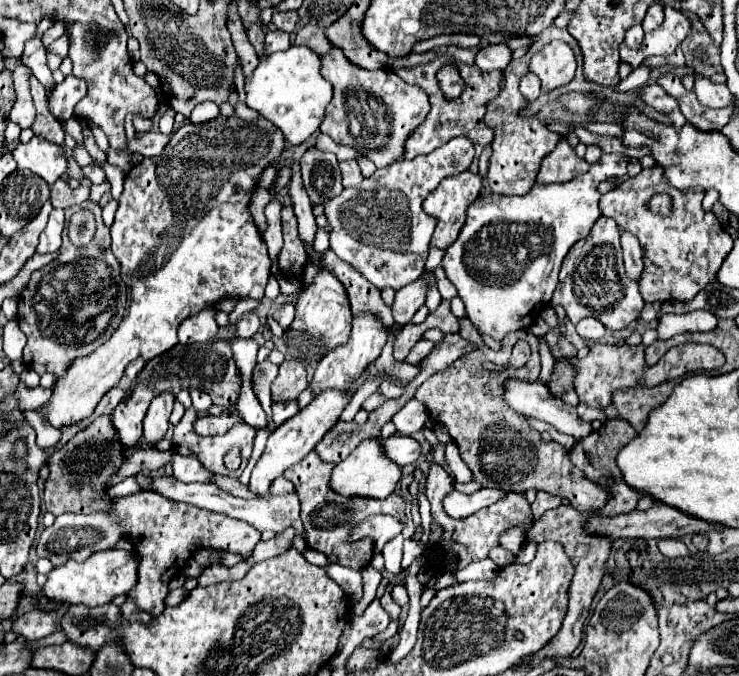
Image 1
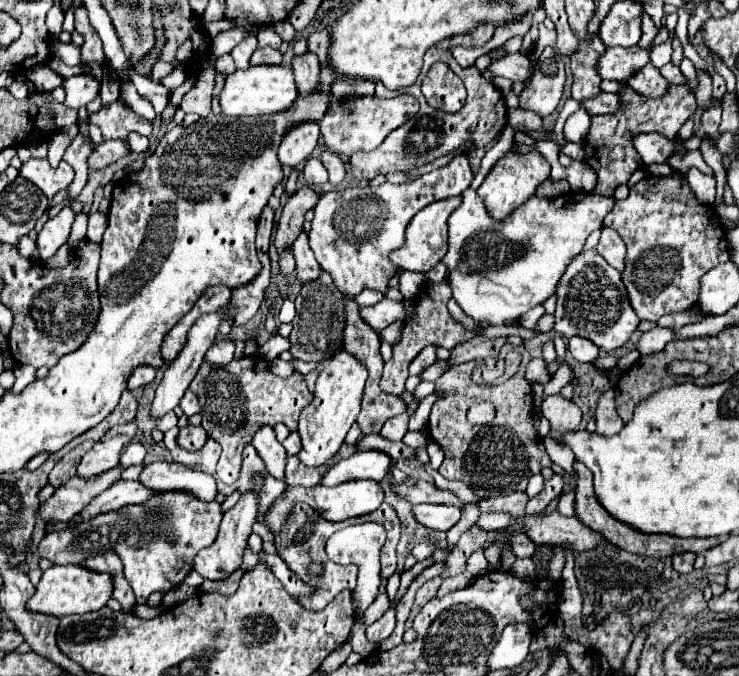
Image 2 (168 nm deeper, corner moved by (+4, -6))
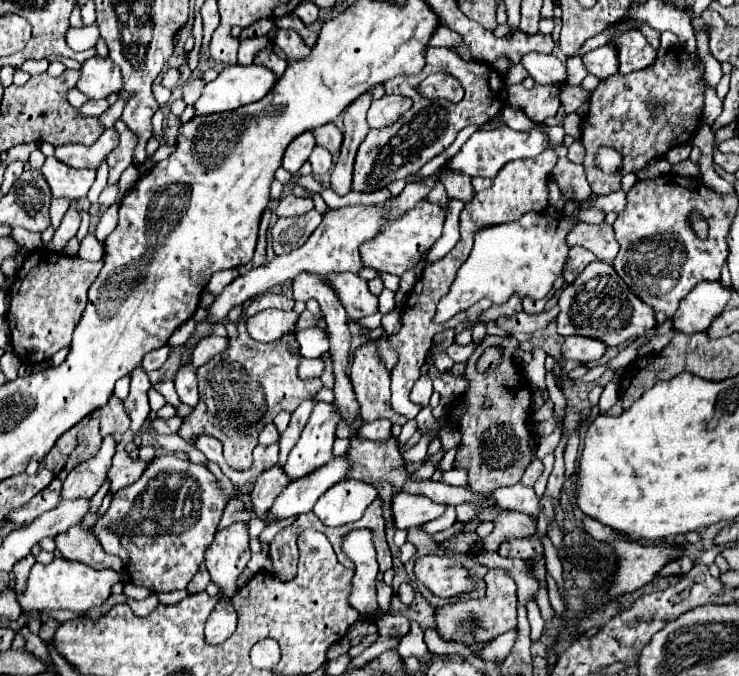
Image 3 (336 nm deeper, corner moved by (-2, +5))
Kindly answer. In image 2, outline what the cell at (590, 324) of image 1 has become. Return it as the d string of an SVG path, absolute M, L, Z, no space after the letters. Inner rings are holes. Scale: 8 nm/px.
M577 335L571 337L567 347L577 361L593 361L595 357L599 357L599 347L585 337L577 337Z

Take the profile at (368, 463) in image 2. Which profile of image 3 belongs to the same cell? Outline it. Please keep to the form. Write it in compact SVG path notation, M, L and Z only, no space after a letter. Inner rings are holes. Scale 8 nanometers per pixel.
M345 456L333 458L331 464L325 464L323 468L319 468L319 472L307 476L307 480L295 480L295 484L289 484L275 498L273 506L269 508L269 514L273 516L273 520L285 520L311 512L319 496L325 494L335 482L343 480L345 474L347 474L347 458Z

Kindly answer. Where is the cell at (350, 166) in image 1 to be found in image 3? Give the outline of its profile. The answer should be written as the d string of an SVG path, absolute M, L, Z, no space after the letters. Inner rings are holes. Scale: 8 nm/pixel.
M333 122L327 126L319 126L319 130L313 130L313 134L315 134L315 142L319 146L325 146L331 154L339 152L341 142L343 142L343 134Z

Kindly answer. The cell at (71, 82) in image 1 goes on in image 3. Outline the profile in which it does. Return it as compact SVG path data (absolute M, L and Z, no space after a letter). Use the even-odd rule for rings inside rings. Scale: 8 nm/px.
M93 56L81 64L81 78L77 90L93 100L119 94L123 90L123 76L119 66L107 56Z

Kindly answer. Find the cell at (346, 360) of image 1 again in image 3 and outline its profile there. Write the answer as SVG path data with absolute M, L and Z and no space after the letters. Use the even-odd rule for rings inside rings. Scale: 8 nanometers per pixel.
M317 402L315 410L303 428L297 444L289 452L287 464L283 466L287 478L299 480L317 468L325 466L333 454L333 442L335 442L335 426L339 422L339 414L335 412L333 404Z

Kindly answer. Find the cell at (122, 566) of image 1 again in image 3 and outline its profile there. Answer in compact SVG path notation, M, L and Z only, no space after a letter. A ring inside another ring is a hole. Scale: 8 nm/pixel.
M55 558L51 564L35 564L27 576L25 590L17 596L17 602L23 610L39 610L39 612L51 612L51 610L73 610L73 612L85 612L89 608L101 606L111 596L111 586L115 582L123 582L121 574L105 568L105 570L93 570L91 566L83 562L73 562L65 558Z

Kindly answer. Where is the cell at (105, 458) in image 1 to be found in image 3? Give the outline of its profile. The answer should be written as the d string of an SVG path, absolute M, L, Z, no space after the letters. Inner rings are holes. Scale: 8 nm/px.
M91 418L91 420L79 430L77 440L79 440L79 444L77 444L75 452L69 456L67 466L77 466L77 464L81 464L81 462L85 462L85 460L89 460L91 456L97 454L97 450L99 450L99 446L101 446L101 440L103 440L101 434L99 434L99 424L97 424L97 420Z

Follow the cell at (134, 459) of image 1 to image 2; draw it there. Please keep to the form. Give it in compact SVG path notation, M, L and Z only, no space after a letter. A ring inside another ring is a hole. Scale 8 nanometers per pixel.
M113 467L89 479L83 477L69 479L65 485L55 489L49 501L41 503L39 517L43 517L45 521L69 521L75 513L83 511L91 503L91 499L109 489L115 481L119 481L121 473L123 467Z

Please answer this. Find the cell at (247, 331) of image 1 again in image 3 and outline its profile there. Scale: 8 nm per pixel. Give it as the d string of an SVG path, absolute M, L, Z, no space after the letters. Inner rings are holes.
M209 336L205 340L199 340L199 344L193 348L193 354L191 354L191 366L197 370L205 362L209 362L215 354L223 352L223 348L227 348L227 344L229 344L229 340L221 338L221 336Z

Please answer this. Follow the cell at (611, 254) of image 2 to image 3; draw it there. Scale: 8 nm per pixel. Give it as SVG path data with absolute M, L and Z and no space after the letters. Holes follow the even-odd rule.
M577 222L567 234L567 246L569 248L581 246L593 252L595 256L599 256L599 260L609 264L619 252L619 244L615 244L615 238L613 238L613 226L609 226L607 222L601 222L601 224Z

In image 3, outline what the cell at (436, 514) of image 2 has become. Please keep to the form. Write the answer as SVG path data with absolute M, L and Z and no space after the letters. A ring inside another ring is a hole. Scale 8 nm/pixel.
M397 492L391 500L393 510L393 522L397 530L409 528L409 526L421 526L445 512L443 504L435 504L433 500L427 500L427 496L409 494L409 492Z

